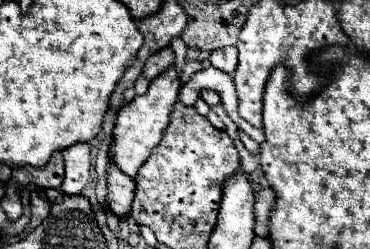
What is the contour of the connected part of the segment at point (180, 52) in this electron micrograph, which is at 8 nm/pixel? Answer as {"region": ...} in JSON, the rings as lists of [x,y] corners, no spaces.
{"region":[[[181,38],[173,39],[170,46],[171,46],[171,49],[175,53],[174,65],[177,69],[177,73],[179,77],[181,77],[184,67],[186,66],[185,56],[186,56],[188,47],[186,46],[186,44],[184,43],[184,41]]]}

